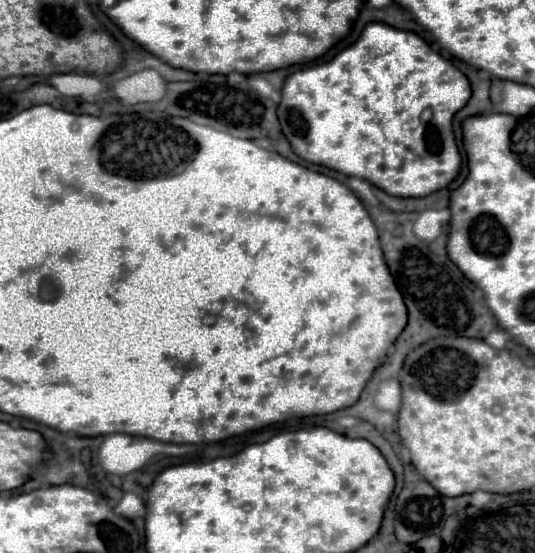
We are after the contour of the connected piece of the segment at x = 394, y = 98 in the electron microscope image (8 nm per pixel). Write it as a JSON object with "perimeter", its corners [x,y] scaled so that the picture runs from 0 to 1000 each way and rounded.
{"perimeter":[[[692,42],[673,71],[621,110],[572,121],[535,143],[520,215],[557,284],[684,324],[725,353],[796,356],[837,338],[860,313],[864,284],[849,251],[845,215],[875,186],[879,172],[882,161],[871,136],[807,92],[789,67],[718,42]]]}

